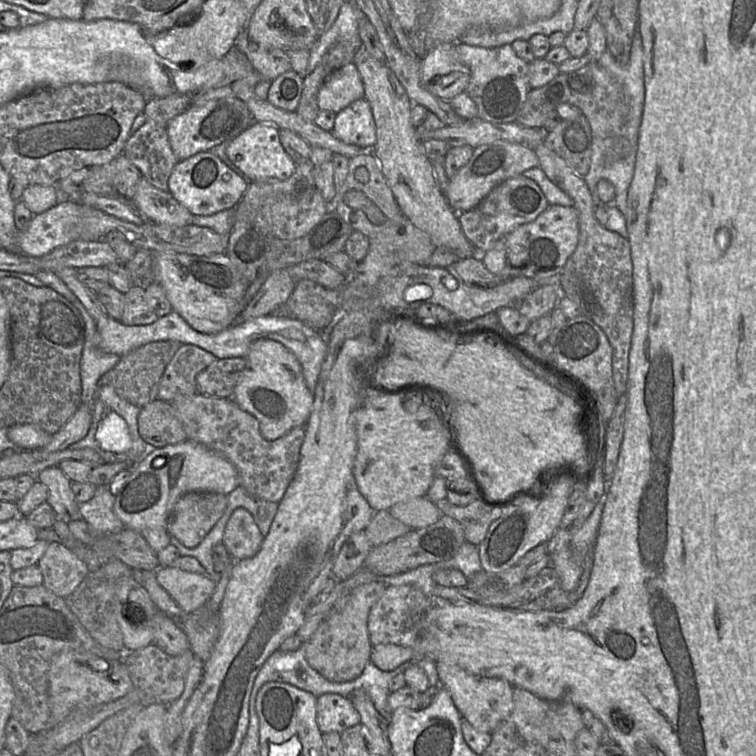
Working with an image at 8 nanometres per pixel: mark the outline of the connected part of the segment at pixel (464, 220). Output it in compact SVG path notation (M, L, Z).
M518 175L499 183L475 207L460 212L457 219L462 232L476 251L486 252L504 235L534 221L549 205L536 182Z

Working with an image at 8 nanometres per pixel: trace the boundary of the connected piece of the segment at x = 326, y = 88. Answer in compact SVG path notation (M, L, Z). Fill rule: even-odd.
M346 64L333 71L317 94L320 110L337 114L352 102L364 98L364 86L357 67Z

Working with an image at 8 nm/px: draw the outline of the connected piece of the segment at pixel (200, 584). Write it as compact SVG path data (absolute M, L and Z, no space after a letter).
M159 567L155 573L158 584L184 613L202 607L216 587L207 574L188 572L177 567Z

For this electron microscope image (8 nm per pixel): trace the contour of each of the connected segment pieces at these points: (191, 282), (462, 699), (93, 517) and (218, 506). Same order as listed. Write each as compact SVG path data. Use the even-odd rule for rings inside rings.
M153 252L152 279L159 284L171 304L172 311L180 314L195 330L217 334L237 323L244 309L248 281L226 254L198 256L178 252Z
M436 662L435 666L441 686L449 692L462 718L465 718L476 730L491 734L511 713L513 687L506 680L476 676L457 665L446 662Z
M108 484L97 486L89 501L78 504L82 520L103 533L115 533L124 529L124 524L114 512L115 497Z
M189 492L175 503L167 529L185 547L197 546L222 517L227 495L210 492Z

